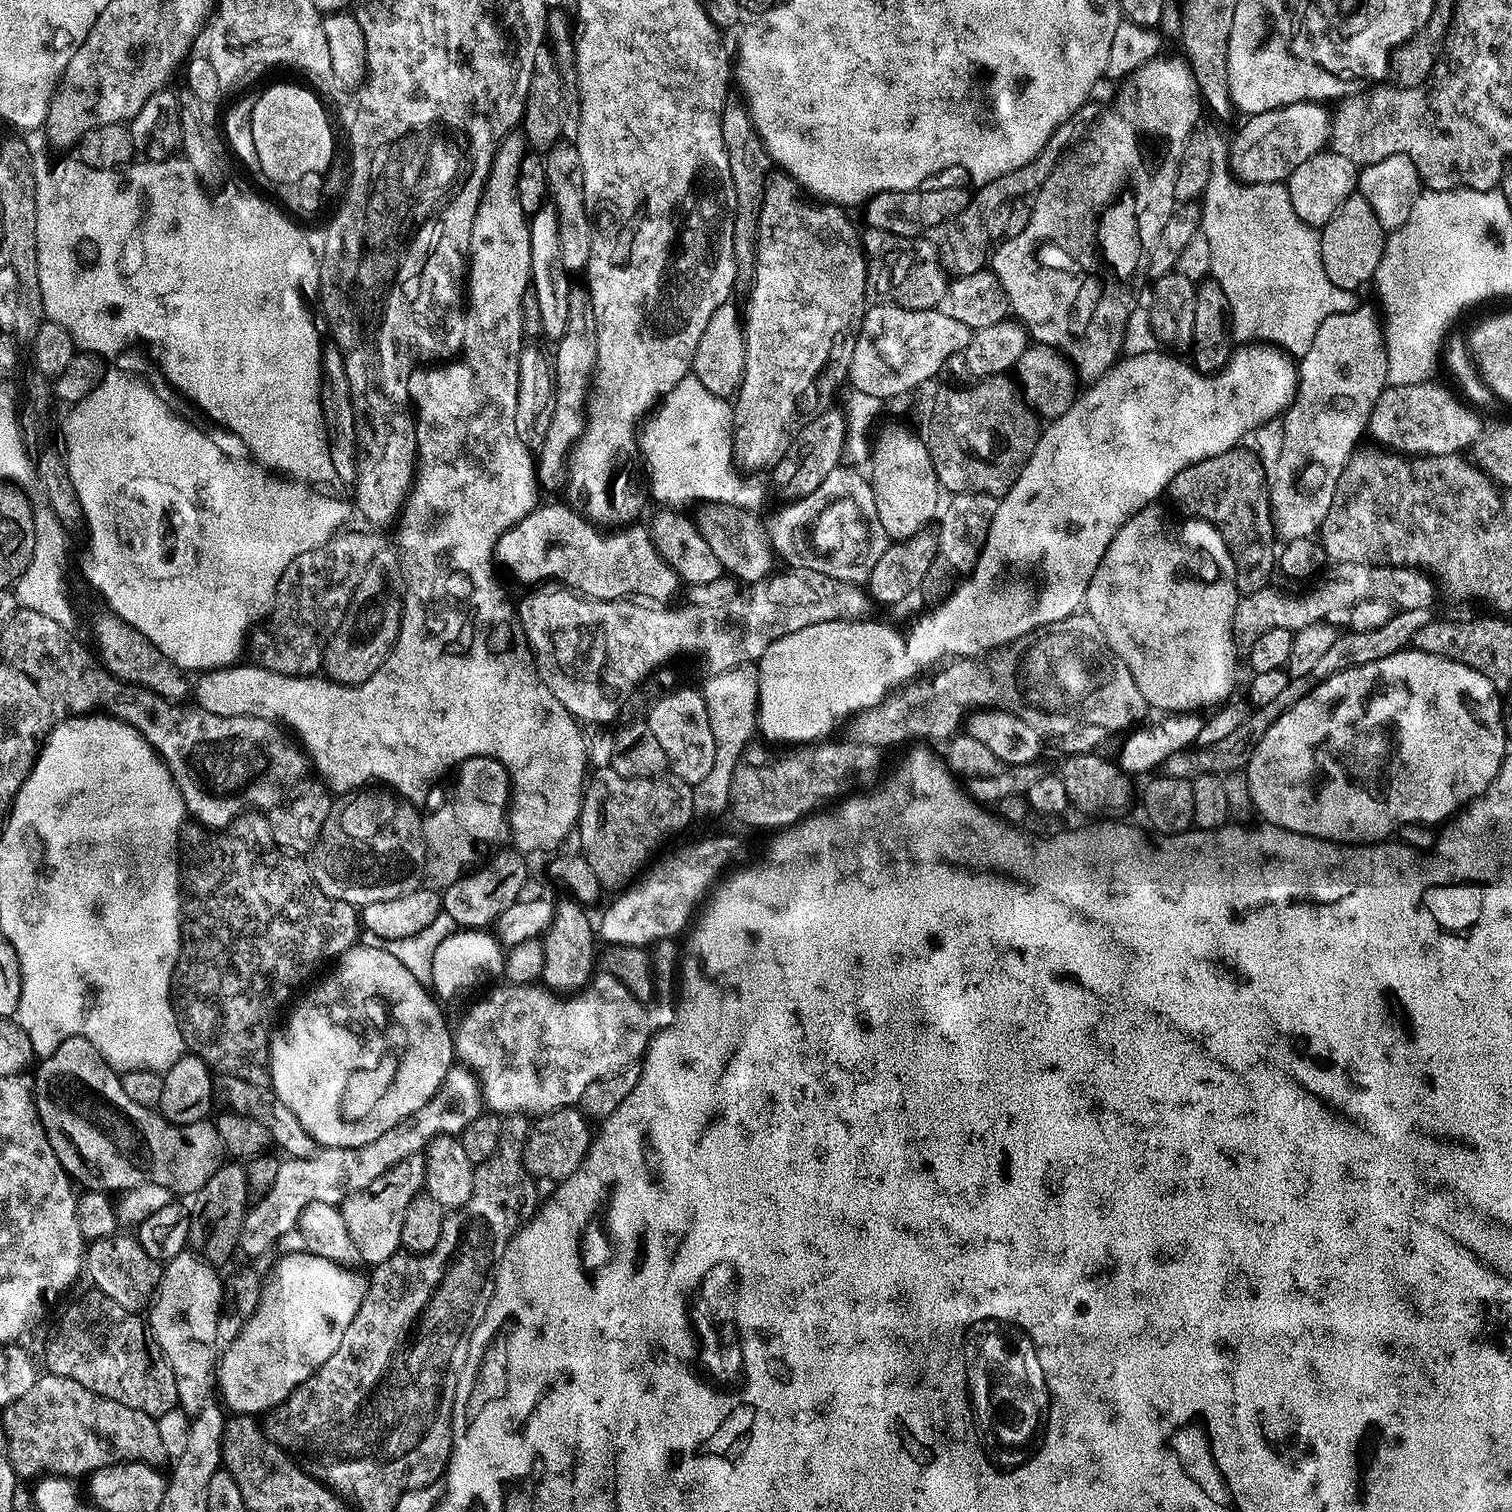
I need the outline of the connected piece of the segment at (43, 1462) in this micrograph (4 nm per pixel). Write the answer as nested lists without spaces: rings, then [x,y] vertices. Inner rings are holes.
[[[51,1374],[37,1375],[34,1386],[18,1398],[9,1408],[3,1409],[4,1424],[2,1430],[6,1434],[8,1461],[16,1471],[17,1477],[32,1476],[40,1478],[45,1474],[63,1474],[69,1478],[87,1477],[108,1464],[129,1464],[140,1460],[144,1464],[163,1465],[166,1455],[155,1416],[148,1416],[142,1410],[130,1410],[130,1406],[122,1406],[122,1402],[114,1402],[102,1394],[94,1394],[94,1390],[86,1390],[74,1378],[62,1378]]]

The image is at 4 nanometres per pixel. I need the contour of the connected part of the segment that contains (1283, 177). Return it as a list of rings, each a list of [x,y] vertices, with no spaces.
[[[1320,102],[1276,107],[1274,110],[1259,112],[1256,116],[1248,116],[1245,121],[1228,148],[1228,166],[1232,175],[1243,184],[1278,184],[1287,181],[1288,176],[1294,174],[1302,162],[1306,162],[1306,158],[1325,151],[1330,140],[1330,112]]]

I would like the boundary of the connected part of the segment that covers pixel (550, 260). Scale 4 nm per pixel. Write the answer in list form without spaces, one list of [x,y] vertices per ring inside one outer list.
[[[545,202],[537,212],[531,213],[530,230],[530,281],[531,291],[538,298],[538,318],[542,322],[542,333],[552,342],[566,334],[566,322],[570,318],[570,300],[574,295],[568,286],[570,274],[562,266],[562,245],[558,239],[558,214],[551,202]]]

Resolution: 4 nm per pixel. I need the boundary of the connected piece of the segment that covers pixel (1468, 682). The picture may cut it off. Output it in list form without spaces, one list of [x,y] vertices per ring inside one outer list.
[[[1405,650],[1395,652],[1390,658],[1382,658],[1378,662],[1347,668],[1334,676],[1325,676],[1317,684],[1320,685],[1317,688],[1315,685],[1308,695],[1294,702],[1294,706],[1287,708],[1272,723],[1270,730],[1262,734],[1262,742],[1258,742],[1258,750],[1254,750],[1246,769],[1253,809],[1261,816],[1259,819],[1263,823],[1272,824],[1276,828],[1313,836],[1316,840],[1326,840],[1329,844],[1365,846],[1395,837],[1408,824],[1443,825],[1487,790],[1502,766],[1504,753],[1509,751],[1510,738],[1504,733],[1501,693],[1485,676],[1478,674],[1478,670],[1462,662],[1431,656],[1419,650]]]

